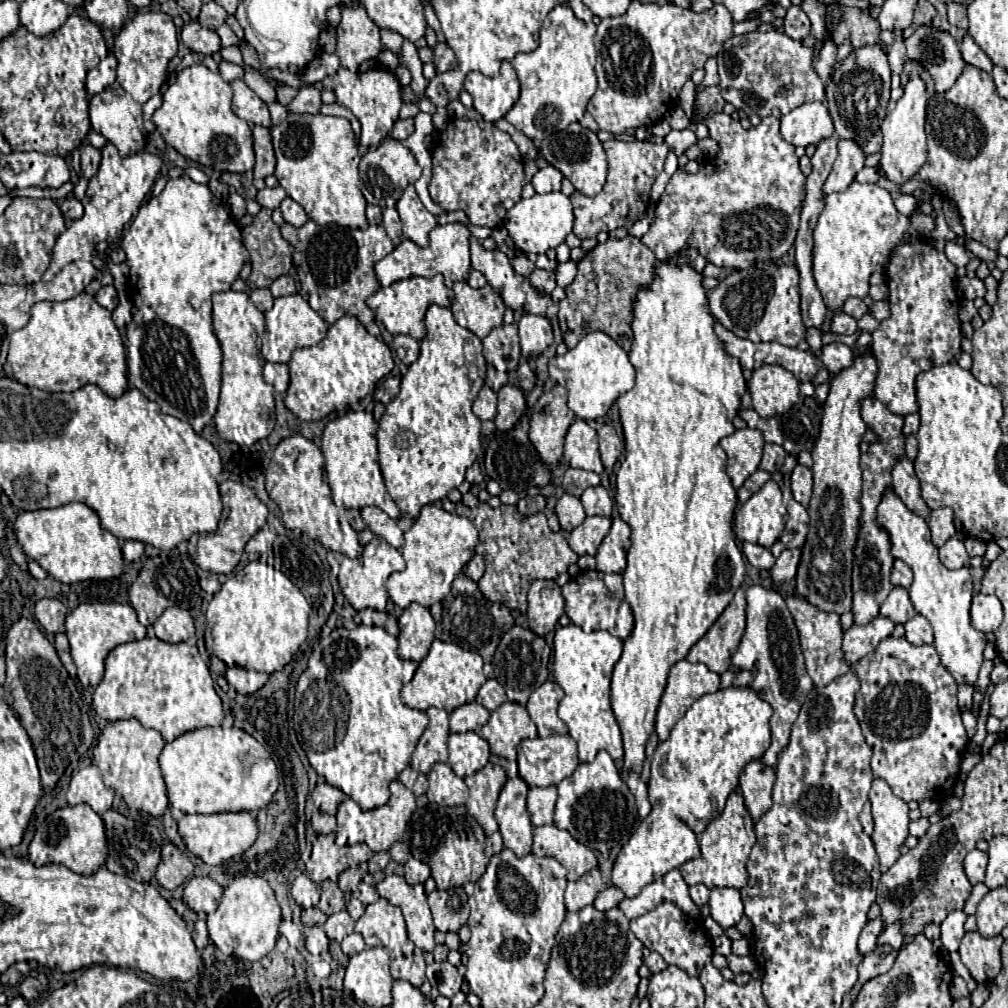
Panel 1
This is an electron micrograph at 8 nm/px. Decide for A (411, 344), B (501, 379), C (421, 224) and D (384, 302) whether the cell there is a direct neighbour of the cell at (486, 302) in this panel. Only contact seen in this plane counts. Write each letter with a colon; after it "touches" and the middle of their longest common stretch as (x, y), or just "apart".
A: apart
B: apart
C: apart
D: touches (450, 298)

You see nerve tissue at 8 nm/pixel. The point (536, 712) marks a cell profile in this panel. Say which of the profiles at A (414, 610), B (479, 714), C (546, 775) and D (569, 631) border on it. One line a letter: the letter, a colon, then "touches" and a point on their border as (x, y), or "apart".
A: apart
B: apart
C: touches (551, 735)
D: touches (558, 706)

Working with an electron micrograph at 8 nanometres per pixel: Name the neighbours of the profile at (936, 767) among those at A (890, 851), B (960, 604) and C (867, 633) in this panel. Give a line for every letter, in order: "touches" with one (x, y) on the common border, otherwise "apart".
A: touches (891, 789)
B: touches (943, 664)
C: touches (872, 650)

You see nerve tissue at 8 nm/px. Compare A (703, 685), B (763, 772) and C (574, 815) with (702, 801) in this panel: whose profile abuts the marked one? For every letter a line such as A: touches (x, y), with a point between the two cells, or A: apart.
A: touches (687, 710)
B: touches (743, 769)
C: touches (630, 834)

